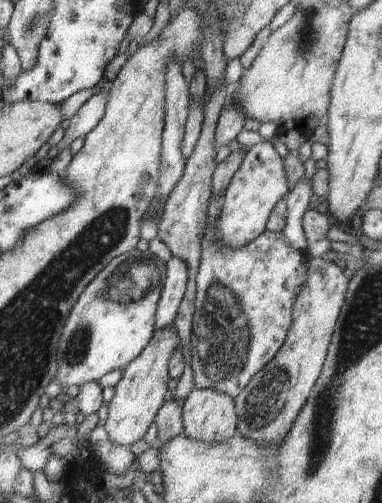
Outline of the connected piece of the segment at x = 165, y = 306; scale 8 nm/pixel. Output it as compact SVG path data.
M172 256L166 263L166 277L157 305L154 331L167 329L169 325L174 325L173 321L175 321L179 305L183 300L187 281L188 273L185 261Z

